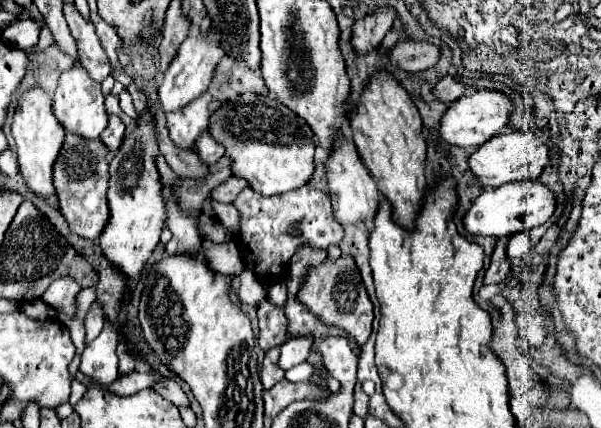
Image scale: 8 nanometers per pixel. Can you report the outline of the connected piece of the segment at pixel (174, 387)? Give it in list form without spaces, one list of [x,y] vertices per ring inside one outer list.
[[[173,379],[163,381],[163,383],[155,385],[153,389],[155,389],[163,399],[167,399],[167,401],[175,403],[175,407],[189,407],[189,397],[187,397],[187,395],[185,395],[185,391],[181,389],[181,385],[179,385],[179,383],[175,383]]]

